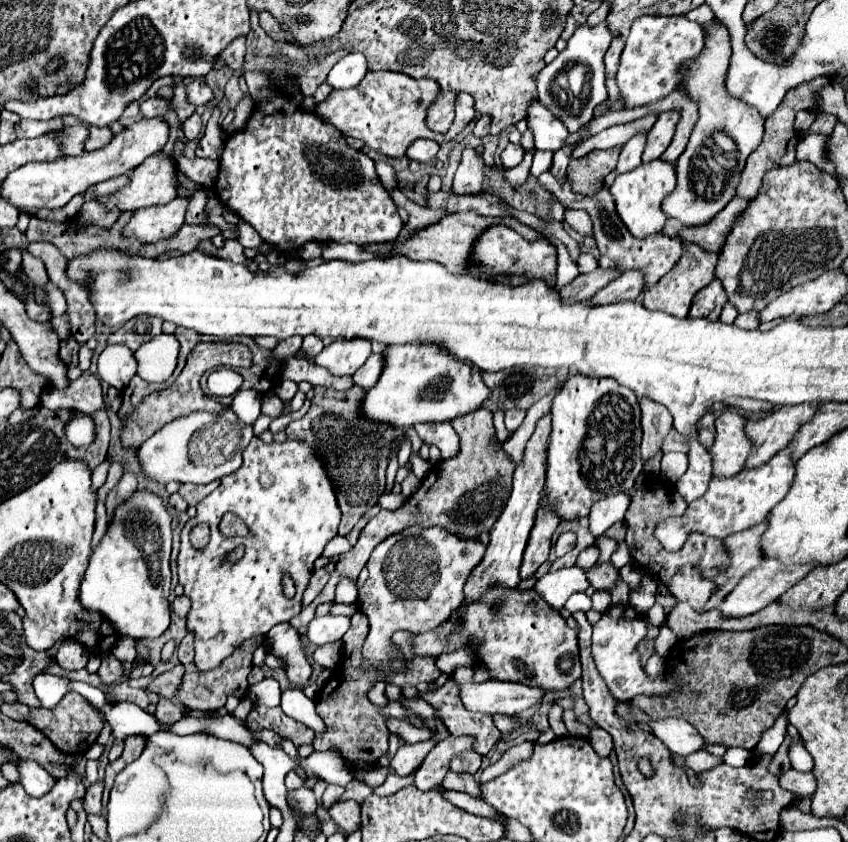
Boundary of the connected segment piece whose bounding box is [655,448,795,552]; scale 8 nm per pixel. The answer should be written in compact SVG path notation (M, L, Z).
M785 448L777 456L773 456L767 464L755 470L743 470L737 476L731 476L725 480L713 478L705 496L693 500L687 506L683 516L669 516L657 524L655 538L661 542L665 550L677 552L683 548L691 532L701 532L705 536L723 540L729 534L753 528L761 524L767 518L767 514L773 510L773 506L785 498L789 484L793 482L793 472L795 472L795 466L791 462L789 448Z

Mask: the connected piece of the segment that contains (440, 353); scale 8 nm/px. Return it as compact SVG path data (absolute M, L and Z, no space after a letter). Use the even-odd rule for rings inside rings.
M401 344L383 350L383 372L373 388L361 400L361 414L377 424L407 428L417 422L445 422L477 410L489 390L481 380L481 372L469 364L453 358L437 344Z

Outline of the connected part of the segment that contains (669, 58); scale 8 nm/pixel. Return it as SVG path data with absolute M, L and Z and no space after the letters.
M641 16L633 22L621 52L617 86L625 100L625 110L649 104L671 94L681 80L681 64L703 48L703 28L685 16Z

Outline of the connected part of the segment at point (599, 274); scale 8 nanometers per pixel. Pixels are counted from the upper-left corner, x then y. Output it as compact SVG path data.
M595 268L589 274L581 274L577 276L571 284L561 286L559 294L561 300L571 300L571 302L583 302L589 300L597 290L601 290L603 286L607 286L611 280L615 280L619 276L619 272L605 272L603 268Z

